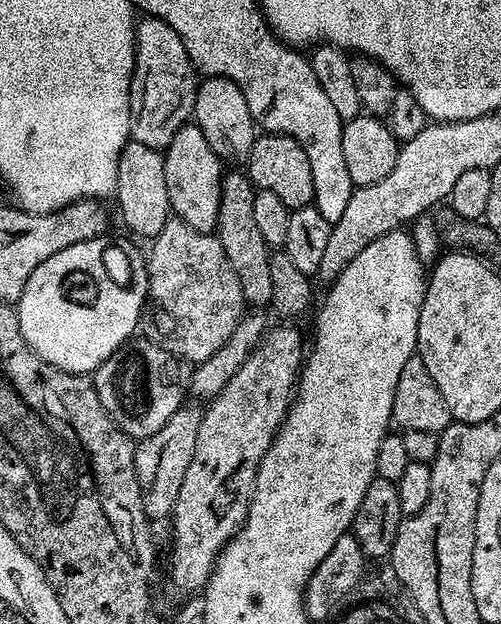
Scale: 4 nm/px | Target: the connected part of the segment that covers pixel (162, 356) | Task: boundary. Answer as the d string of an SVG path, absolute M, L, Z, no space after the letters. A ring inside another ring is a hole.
M133 337L122 344L91 376L102 409L134 441L158 433L179 407L185 406L190 391L189 368L151 338L140 338Z

